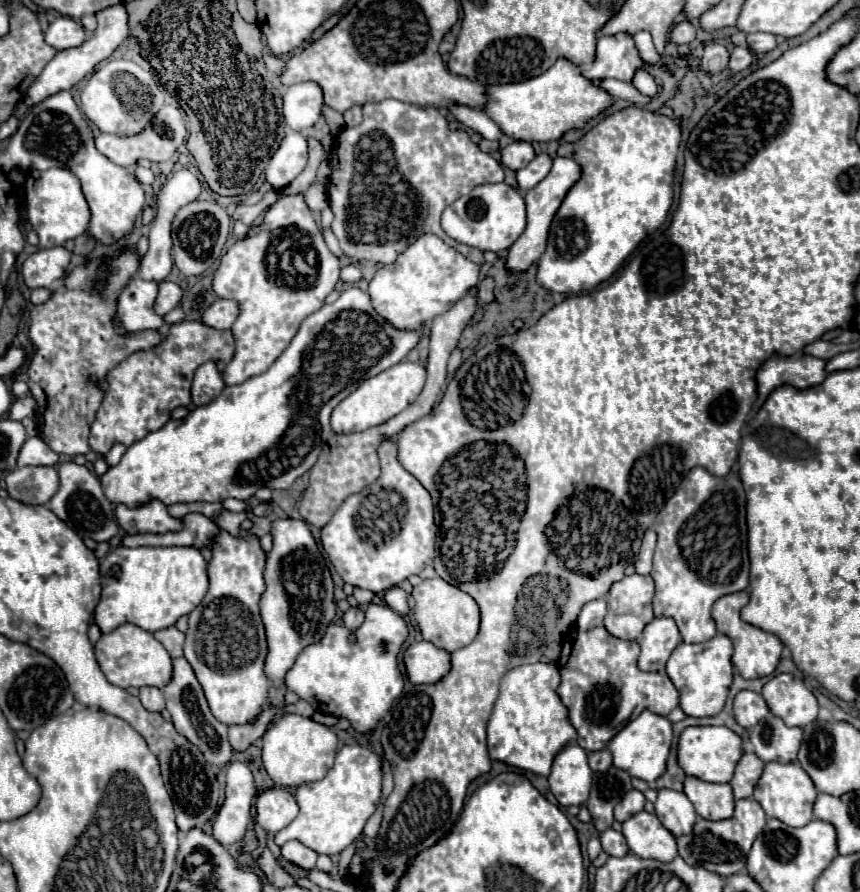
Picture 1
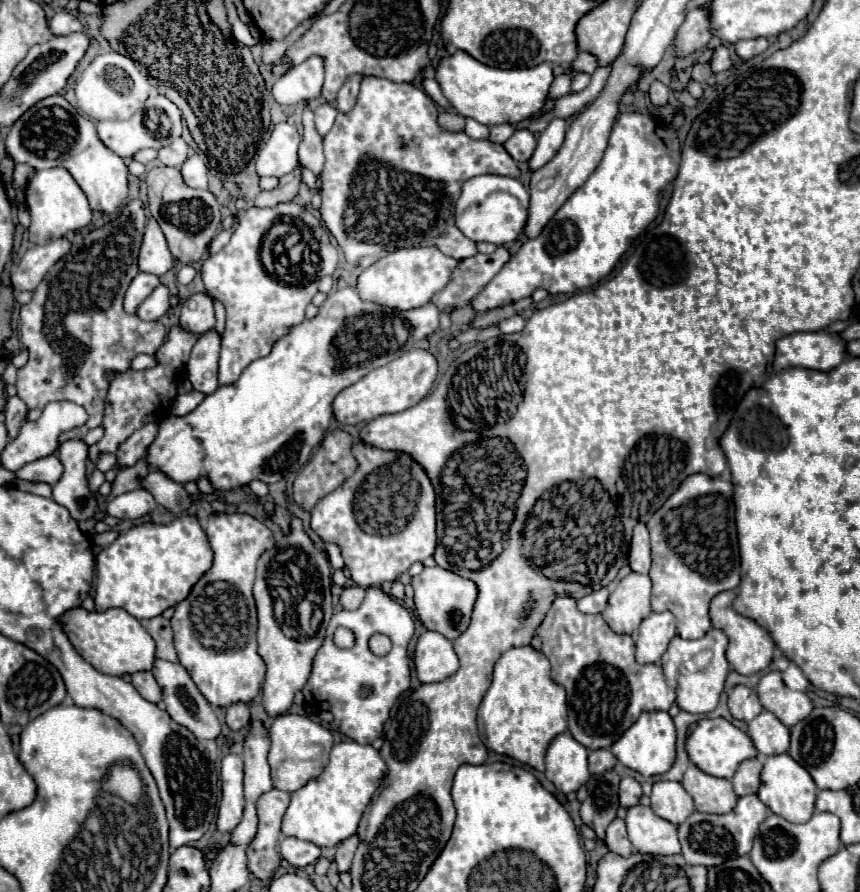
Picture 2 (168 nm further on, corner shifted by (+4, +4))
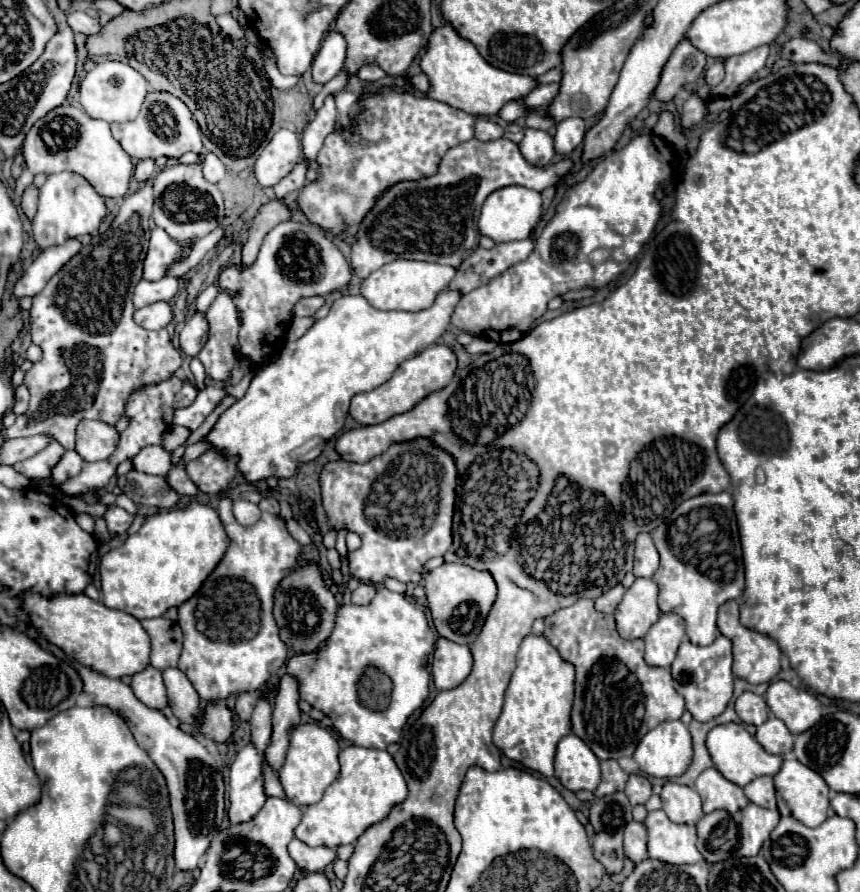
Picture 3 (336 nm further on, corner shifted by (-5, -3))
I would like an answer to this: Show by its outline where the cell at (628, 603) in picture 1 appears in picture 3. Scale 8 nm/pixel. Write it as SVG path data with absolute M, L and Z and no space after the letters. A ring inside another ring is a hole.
M637 578L633 582L615 610L617 632L621 638L643 638L647 630L659 620L661 610L657 606L657 594L657 584L651 578Z

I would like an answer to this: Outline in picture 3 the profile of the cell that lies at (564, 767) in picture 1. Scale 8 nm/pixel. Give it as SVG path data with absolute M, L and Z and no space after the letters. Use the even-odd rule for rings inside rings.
M569 734L557 744L555 778L571 792L593 792L601 780L599 758L581 738Z

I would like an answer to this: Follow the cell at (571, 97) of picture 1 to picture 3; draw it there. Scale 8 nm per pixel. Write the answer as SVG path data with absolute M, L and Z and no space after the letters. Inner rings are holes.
M451 26L433 30L427 52L421 58L421 68L431 80L431 90L427 92L429 98L469 112L471 116L495 116L507 102L527 98L527 94L539 84L533 76L521 76L493 68L481 58L477 48L459 38Z

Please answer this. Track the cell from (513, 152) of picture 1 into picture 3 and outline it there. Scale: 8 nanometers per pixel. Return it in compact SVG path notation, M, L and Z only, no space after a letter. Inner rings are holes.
M533 128L525 130L525 138L519 142L519 150L529 164L539 166L539 168L547 166L551 158L555 156L553 138L547 132L533 130Z

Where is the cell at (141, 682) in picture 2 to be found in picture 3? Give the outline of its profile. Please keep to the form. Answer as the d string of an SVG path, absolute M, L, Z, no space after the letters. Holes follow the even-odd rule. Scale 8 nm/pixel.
M147 666L143 672L133 676L131 688L135 696L149 708L163 710L167 706L167 692L165 692L165 684L161 678L161 670Z

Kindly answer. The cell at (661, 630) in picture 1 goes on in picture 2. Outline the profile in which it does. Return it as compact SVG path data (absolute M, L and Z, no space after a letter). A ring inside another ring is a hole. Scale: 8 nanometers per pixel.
M670 611L652 613L640 623L636 639L638 663L660 663L670 639L676 635L676 617Z

